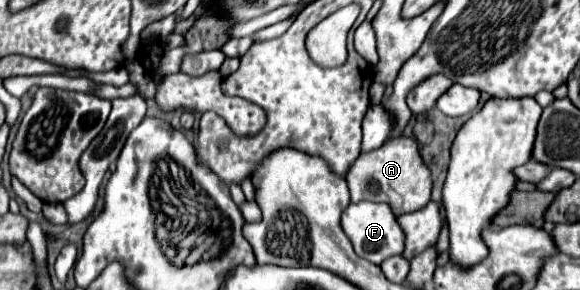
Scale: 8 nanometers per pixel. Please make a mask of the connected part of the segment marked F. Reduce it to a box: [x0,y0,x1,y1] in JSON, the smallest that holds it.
[341,201,405,265]

